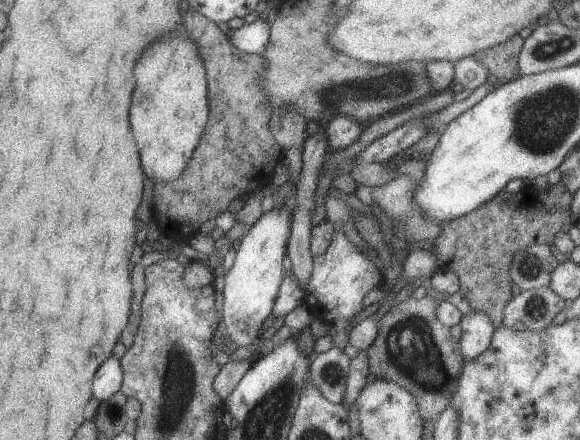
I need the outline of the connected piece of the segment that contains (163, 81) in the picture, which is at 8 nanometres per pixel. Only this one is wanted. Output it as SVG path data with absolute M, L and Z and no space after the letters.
M163 35L153 45L153 51L149 51L149 55L143 55L137 61L133 75L135 75L135 91L131 97L129 125L139 149L143 173L153 183L175 181L188 164L195 147L198 147L201 132L208 118L208 93L201 58L198 56L198 51L195 51L195 45L189 39Z

